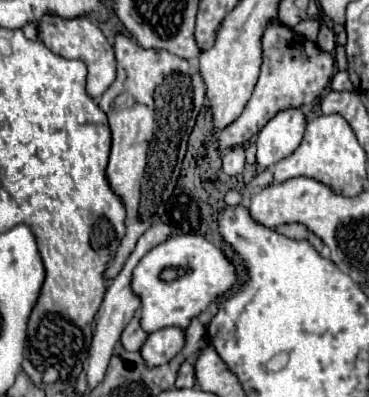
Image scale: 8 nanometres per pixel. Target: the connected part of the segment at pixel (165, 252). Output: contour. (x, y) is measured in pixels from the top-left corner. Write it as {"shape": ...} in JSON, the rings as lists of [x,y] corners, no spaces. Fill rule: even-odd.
{"shape":[[[186,233],[174,235],[150,249],[134,269],[132,289],[140,295],[140,325],[146,333],[162,327],[188,327],[210,303],[228,293],[238,283],[238,273],[232,261],[204,235]]]}

